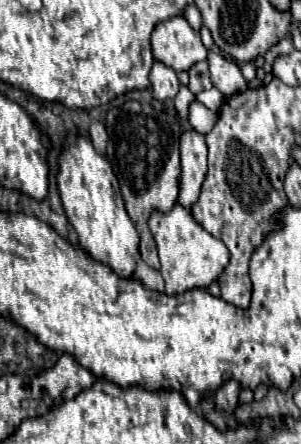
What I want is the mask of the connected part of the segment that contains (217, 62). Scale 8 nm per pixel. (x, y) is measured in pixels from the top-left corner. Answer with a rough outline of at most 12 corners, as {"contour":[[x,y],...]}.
{"contour":[[209,53],[213,87],[225,97],[247,89],[237,63]]}

